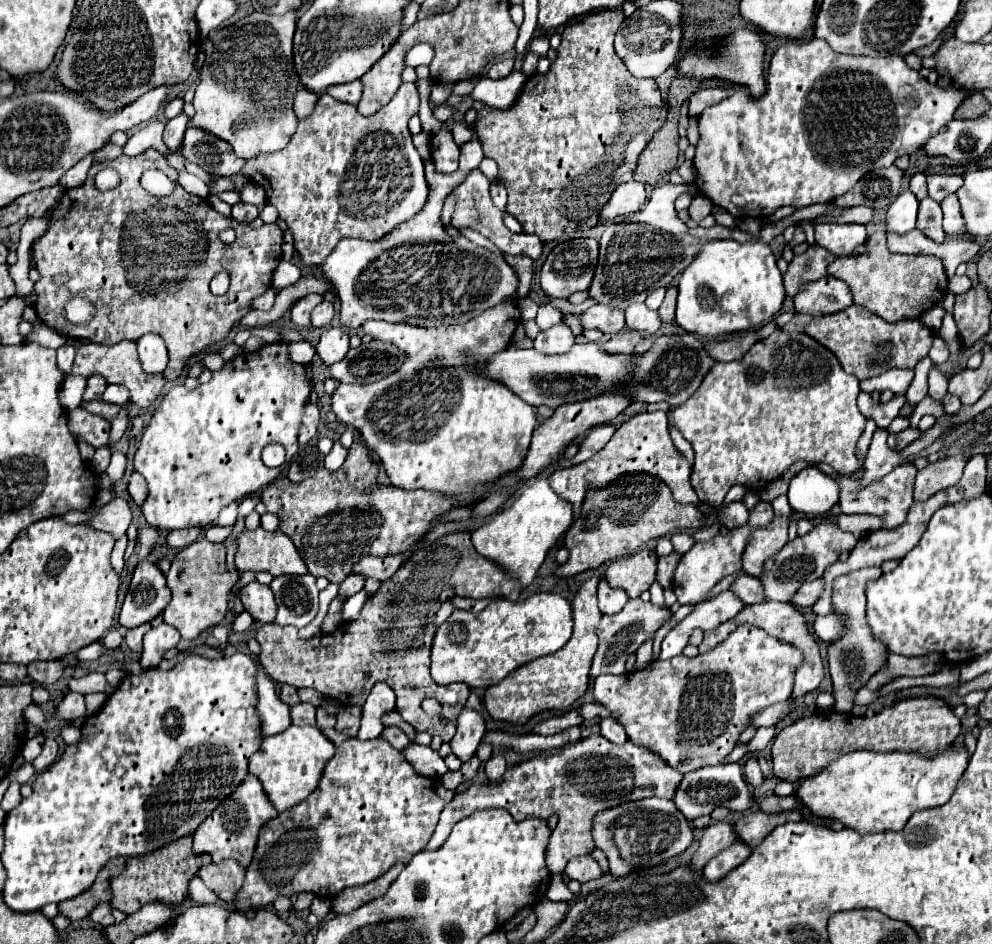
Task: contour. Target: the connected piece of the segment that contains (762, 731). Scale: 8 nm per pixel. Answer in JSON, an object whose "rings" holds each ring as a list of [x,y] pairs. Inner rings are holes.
{"rings":[[[760,727],[754,739],[748,743],[748,751],[762,751],[774,735],[776,735],[776,727]]]}

